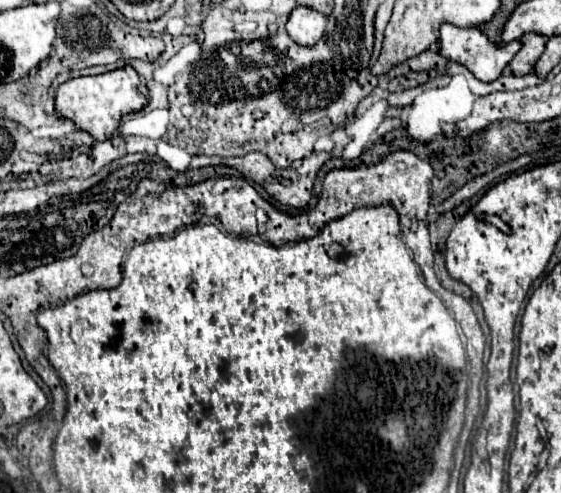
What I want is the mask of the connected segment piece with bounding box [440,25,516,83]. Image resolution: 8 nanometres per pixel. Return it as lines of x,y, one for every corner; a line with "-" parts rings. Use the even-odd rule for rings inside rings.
442,25
440,29
440,53
452,61
462,63
464,67
468,67
476,79
480,81
496,81
504,67
512,61
514,57
514,45
508,47
498,47
496,43
492,43
478,27
454,27
454,25

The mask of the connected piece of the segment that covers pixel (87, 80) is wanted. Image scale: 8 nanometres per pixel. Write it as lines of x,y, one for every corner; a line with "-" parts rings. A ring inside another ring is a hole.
126,65
116,71
108,71
94,77
78,77
62,83
56,89
56,113
58,117
74,121
74,125
86,133
90,133
96,141
110,139
120,125
120,119
128,113
144,109
148,101
148,89
144,81
140,81
138,73

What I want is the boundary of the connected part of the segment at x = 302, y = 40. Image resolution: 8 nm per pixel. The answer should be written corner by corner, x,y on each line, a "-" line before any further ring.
296,7
286,23
288,35
298,45
304,47
312,47
324,35
324,29
326,29
326,15
310,7

